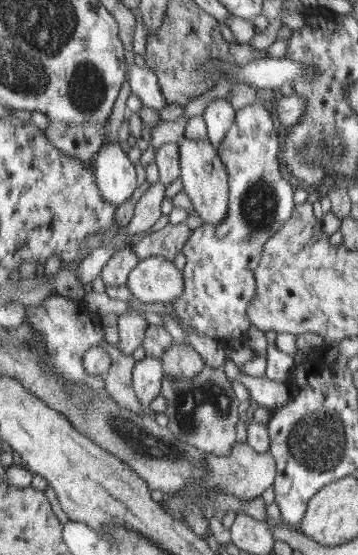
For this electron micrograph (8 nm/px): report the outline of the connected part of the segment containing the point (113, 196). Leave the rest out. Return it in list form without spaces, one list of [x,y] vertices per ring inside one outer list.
[[[118,142],[100,146],[93,160],[95,184],[103,199],[117,207],[130,198],[136,188],[134,166]]]

